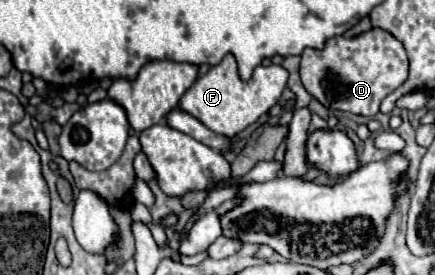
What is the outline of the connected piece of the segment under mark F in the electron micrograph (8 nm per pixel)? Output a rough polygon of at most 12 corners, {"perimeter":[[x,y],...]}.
{"perimeter":[[233,55],[201,75],[179,109],[233,137],[287,85],[281,65],[243,83]]}

